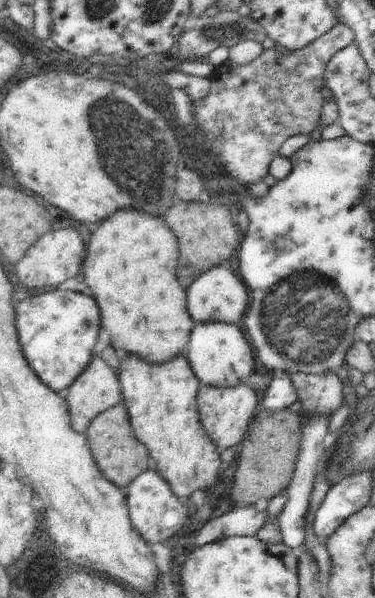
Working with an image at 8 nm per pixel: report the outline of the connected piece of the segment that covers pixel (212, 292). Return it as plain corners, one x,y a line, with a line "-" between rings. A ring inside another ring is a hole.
218,266
203,274
193,286
188,290
190,311
193,318
199,324
211,324
216,322
244,322
244,318
249,312
249,288
245,286
245,281
241,280
231,268

